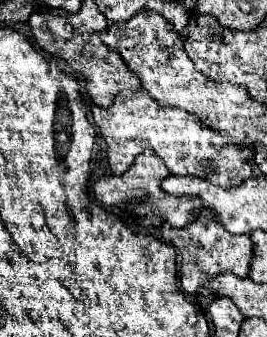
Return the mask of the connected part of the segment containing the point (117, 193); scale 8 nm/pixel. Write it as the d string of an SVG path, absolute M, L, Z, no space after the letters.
M145 151L139 157L135 157L131 167L121 177L115 177L115 175L103 177L93 185L93 191L95 191L95 197L105 205L115 205L121 209L135 211L137 217L155 215L155 217L161 217L171 227L181 229L195 221L195 207L199 207L199 199L183 199L183 195L179 195L179 197L167 195L167 191L161 189L161 181L167 175L169 175L169 171L167 171L165 163L153 151Z

